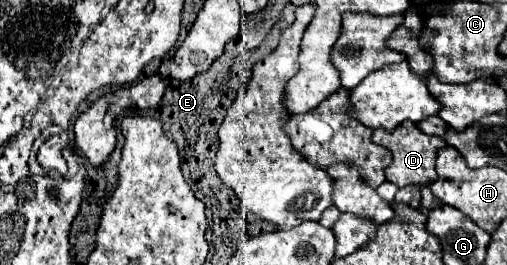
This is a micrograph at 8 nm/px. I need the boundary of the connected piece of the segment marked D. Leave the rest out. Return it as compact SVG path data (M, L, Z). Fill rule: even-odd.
M407 120L407 122L399 124L399 128L395 128L395 130L377 128L373 132L373 142L381 144L393 152L393 162L385 170L385 176L395 186L399 186L399 188L411 186L411 184L421 186L421 184L429 184L431 180L435 180L435 156L437 156L437 150L445 146L445 142L439 136L423 134L423 132L419 132L419 126L415 122Z

